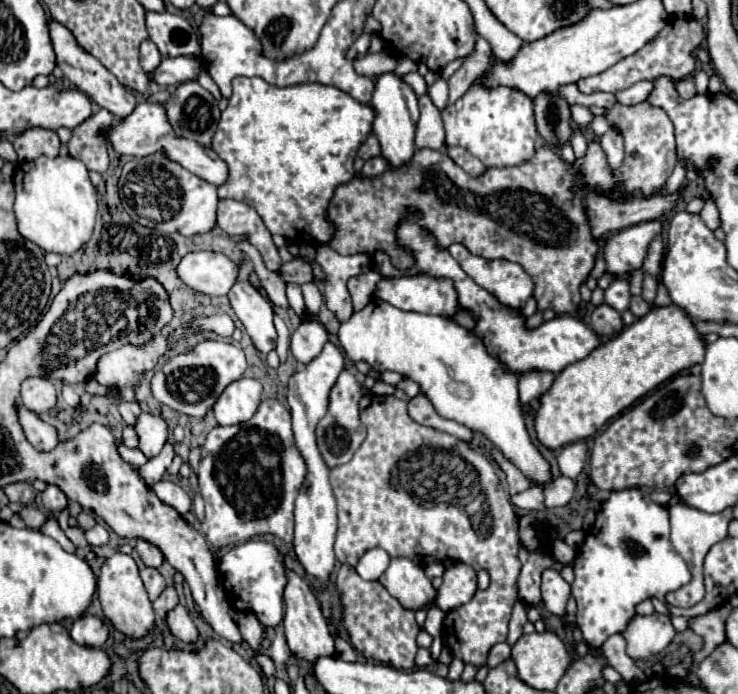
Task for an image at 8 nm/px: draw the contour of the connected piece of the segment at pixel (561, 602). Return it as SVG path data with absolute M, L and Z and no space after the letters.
M545 570L543 572L543 584L541 584L541 598L543 606L557 616L565 614L565 604L571 594L571 586L561 578L557 570Z

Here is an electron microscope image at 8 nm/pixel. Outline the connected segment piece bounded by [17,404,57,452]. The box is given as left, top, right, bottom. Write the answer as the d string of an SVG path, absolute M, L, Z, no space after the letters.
M17 404L17 416L19 416L19 424L21 424L27 440L39 452L47 452L47 450L53 450L57 446L57 432L51 424L43 422L35 412L27 410L21 404Z

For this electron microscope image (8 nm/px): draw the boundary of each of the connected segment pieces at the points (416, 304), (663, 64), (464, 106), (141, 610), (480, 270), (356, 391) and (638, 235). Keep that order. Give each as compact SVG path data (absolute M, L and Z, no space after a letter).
M415 274L401 278L381 278L375 286L375 296L393 304L399 310L411 310L421 314L439 314L453 316L461 310L459 298L455 294L455 286L449 278L431 278L431 274Z
M673 18L671 22L665 24L665 28L651 40L647 42L647 46L643 46L639 52L619 60L615 66L611 66L609 70L597 74L597 76L589 76L577 82L577 88L583 94L593 94L593 92L617 92L623 88L629 88L631 84L639 82L639 80L653 80L657 76L669 76L675 82L681 78L687 78L693 68L695 68L695 60L693 60L693 50L701 44L703 40L703 28L693 20L693 18Z
M479 80L451 106L443 110L447 146L463 146L485 166L515 166L529 160L535 152L537 126L533 100L511 88L485 88Z
M117 552L109 560L103 562L101 574L97 578L97 596L99 596L105 618L117 630L121 630L123 634L127 634L131 638L141 638L141 636L145 636L147 630L153 628L155 612L153 612L151 602L147 598L145 586L143 586L141 578L139 578L137 564L135 564L135 560L131 556Z
M453 244L449 252L479 286L483 286L489 294L495 294L495 298L499 298L499 302L505 306L521 310L531 298L533 280L519 264L509 260L485 262L481 256L473 256L461 244Z
M343 370L337 378L337 384L331 390L329 410L317 424L317 448L329 468L347 464L353 458L355 450L365 440L365 428L361 428L361 422L359 422L359 400L363 396L365 392L363 392L363 386L357 382L357 378L351 372Z
M641 222L631 228L619 230L605 242L603 254L607 262L607 270L613 274L629 274L643 266L647 258L649 244L659 238L663 232L661 222Z

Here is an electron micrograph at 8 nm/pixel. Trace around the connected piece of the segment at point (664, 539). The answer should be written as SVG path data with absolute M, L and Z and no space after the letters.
M627 488L611 492L607 500L601 502L597 510L597 522L591 536L585 538L583 546L577 550L575 558L575 582L573 596L577 600L577 626L587 644L601 646L609 636L621 634L635 616L635 606L643 600L657 598L665 602L665 594L679 590L691 580L691 572L685 560L675 552L669 542L669 514L665 506L655 504L649 492L639 488Z

